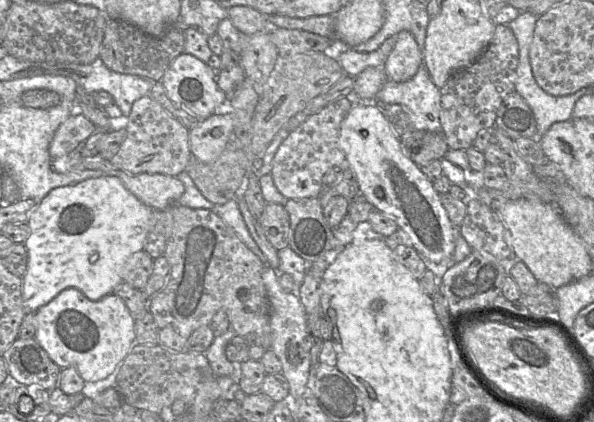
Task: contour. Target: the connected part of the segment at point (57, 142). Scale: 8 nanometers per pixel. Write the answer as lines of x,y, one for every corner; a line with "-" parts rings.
77,113
70,115
55,131
54,136
51,140
50,146
49,146
49,154
51,157
51,168
57,172
57,173
69,173
67,172
59,172
57,170
57,167
53,165
53,161
55,159
67,156
70,152
76,150
76,148
83,143
86,139
88,139
92,134
96,133
98,130
97,126
90,121
88,118
86,118
83,113

